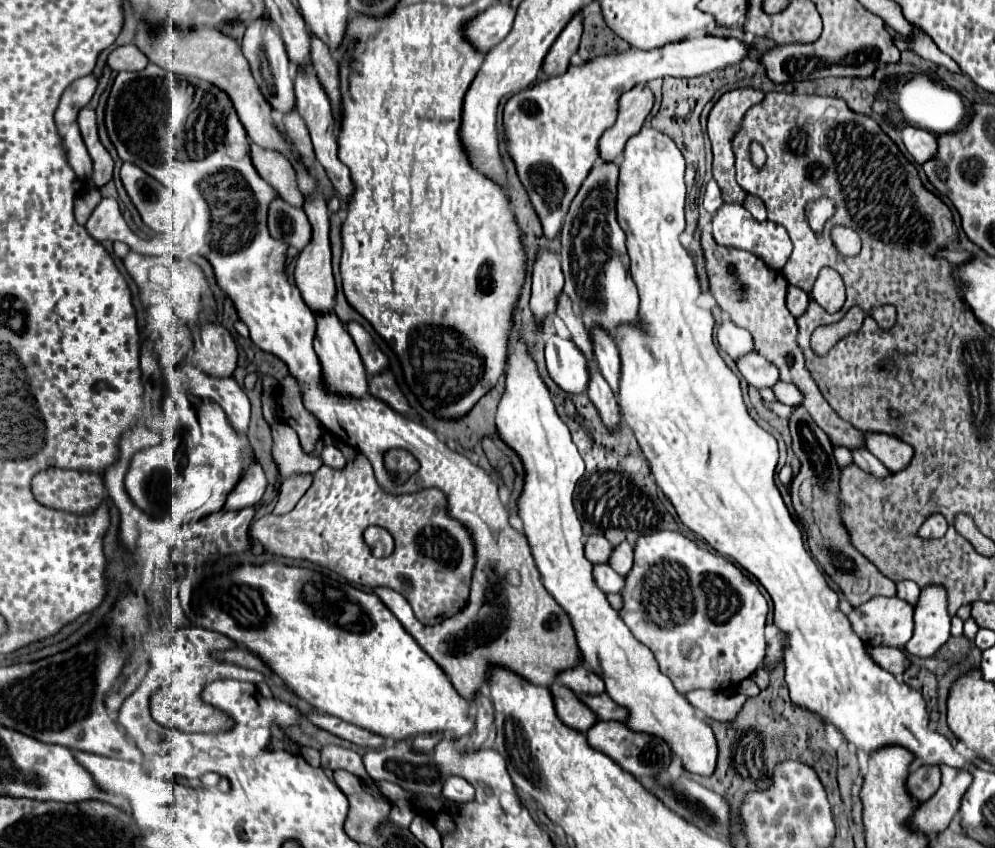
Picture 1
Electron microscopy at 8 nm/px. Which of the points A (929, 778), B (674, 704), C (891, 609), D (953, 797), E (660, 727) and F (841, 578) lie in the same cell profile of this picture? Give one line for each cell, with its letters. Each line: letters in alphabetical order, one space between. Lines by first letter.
A
B E
C
D
F

